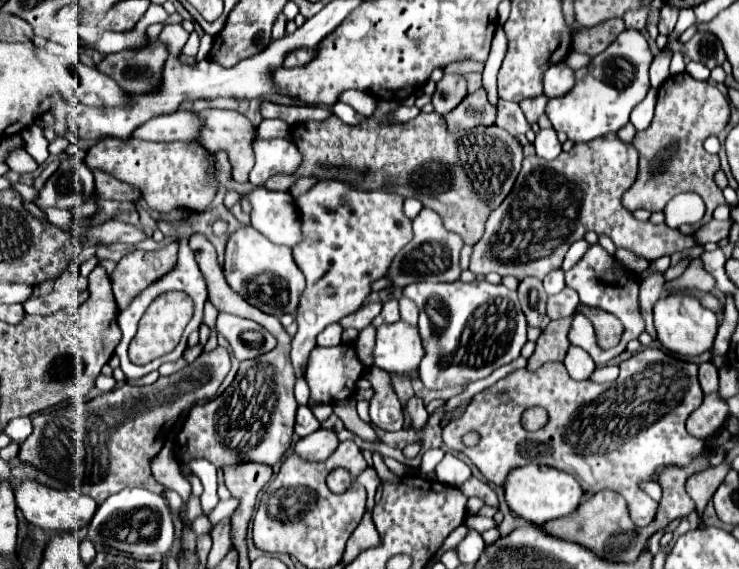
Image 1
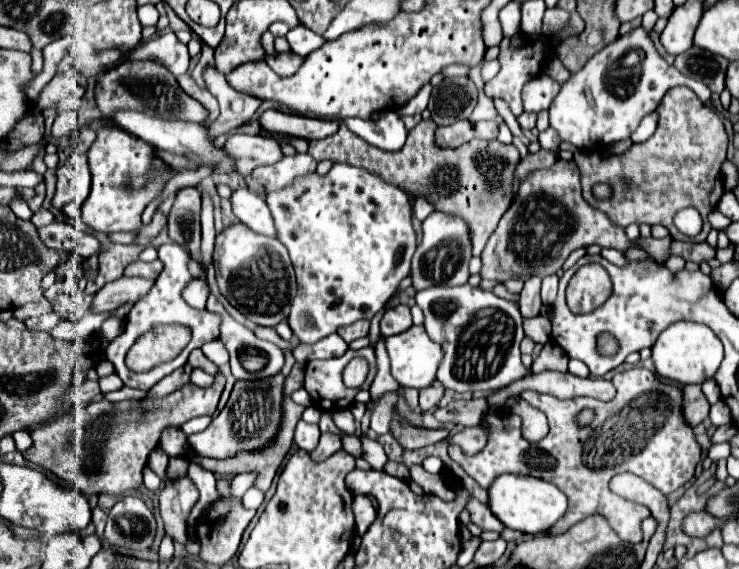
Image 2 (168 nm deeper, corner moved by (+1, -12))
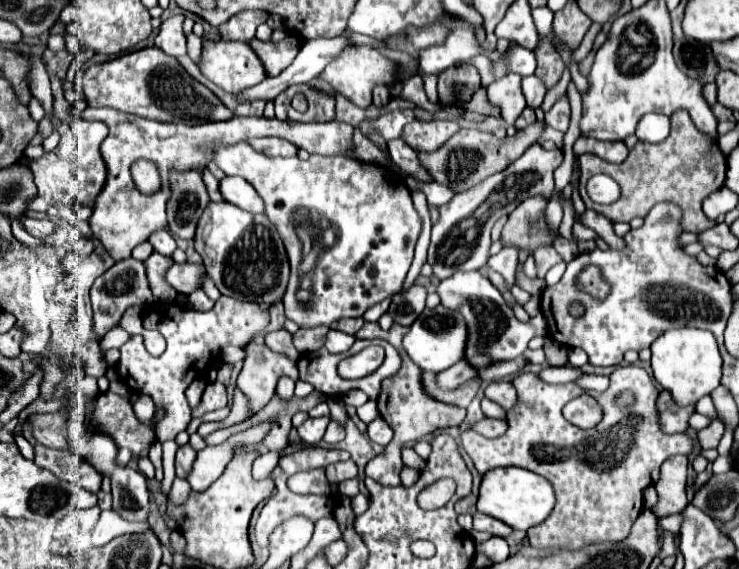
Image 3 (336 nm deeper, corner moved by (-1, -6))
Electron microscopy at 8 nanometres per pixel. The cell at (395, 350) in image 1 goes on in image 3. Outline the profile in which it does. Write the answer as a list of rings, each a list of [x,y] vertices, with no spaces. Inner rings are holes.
[[[437,306],[437,308],[425,308],[421,316],[413,322],[409,332],[403,338],[403,348],[409,354],[409,358],[423,370],[423,372],[441,372],[455,362],[463,358],[465,350],[465,340],[467,340],[467,328],[459,312]]]

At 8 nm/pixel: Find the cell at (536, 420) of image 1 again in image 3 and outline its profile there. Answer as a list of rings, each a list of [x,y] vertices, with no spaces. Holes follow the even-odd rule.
[[[491,382],[485,394],[489,400],[497,402],[505,410],[511,410],[517,404],[517,392],[513,390],[511,382]]]

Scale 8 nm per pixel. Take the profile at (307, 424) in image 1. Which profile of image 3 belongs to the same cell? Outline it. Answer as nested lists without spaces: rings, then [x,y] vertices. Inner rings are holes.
[[[307,418],[299,428],[299,436],[303,442],[307,444],[319,444],[323,434],[325,434],[325,428],[329,424],[329,418]]]

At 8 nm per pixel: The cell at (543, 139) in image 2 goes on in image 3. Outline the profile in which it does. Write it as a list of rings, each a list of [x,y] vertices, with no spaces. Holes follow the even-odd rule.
[[[561,98],[553,104],[553,108],[545,114],[545,124],[553,130],[559,130],[559,132],[565,132],[569,128],[569,114],[571,114],[571,108],[569,108],[569,100],[567,98]]]

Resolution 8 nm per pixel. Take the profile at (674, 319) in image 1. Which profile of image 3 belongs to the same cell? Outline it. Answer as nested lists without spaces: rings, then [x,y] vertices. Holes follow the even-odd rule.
[[[679,328],[667,330],[651,346],[651,366],[655,380],[673,394],[673,400],[681,406],[697,402],[701,396],[711,394],[721,380],[721,352],[717,340],[709,330],[701,328]]]

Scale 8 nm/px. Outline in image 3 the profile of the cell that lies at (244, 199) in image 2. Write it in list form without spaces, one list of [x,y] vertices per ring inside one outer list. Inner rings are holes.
[[[225,176],[219,184],[219,190],[227,202],[239,206],[241,210],[247,210],[253,214],[265,212],[265,204],[263,204],[261,196],[257,194],[257,190],[239,176]]]

